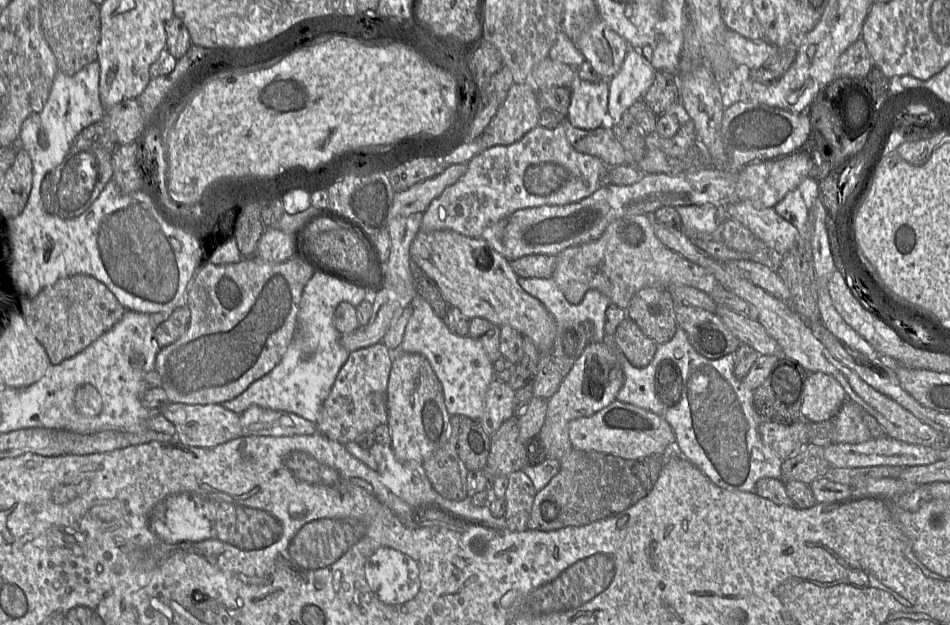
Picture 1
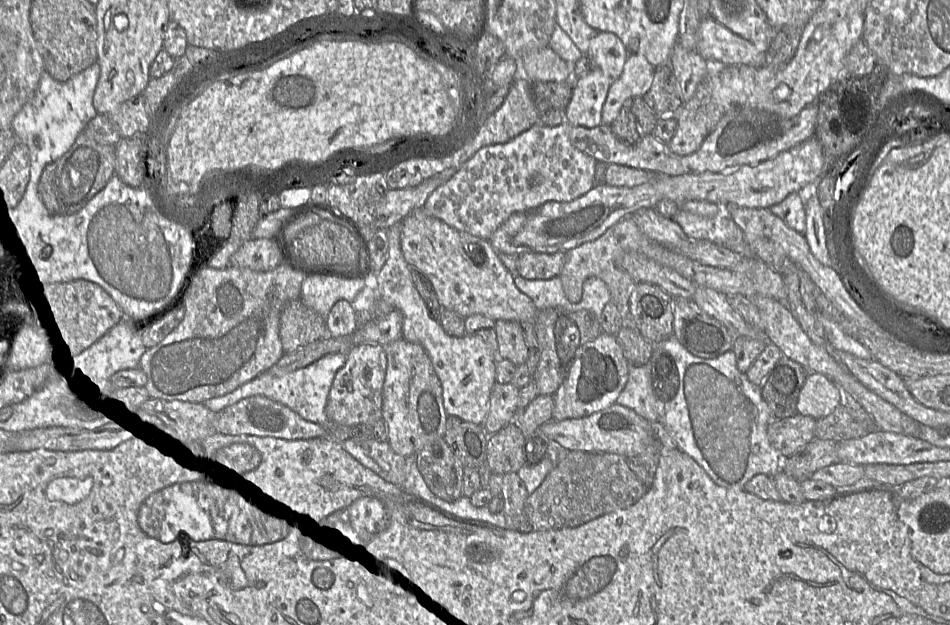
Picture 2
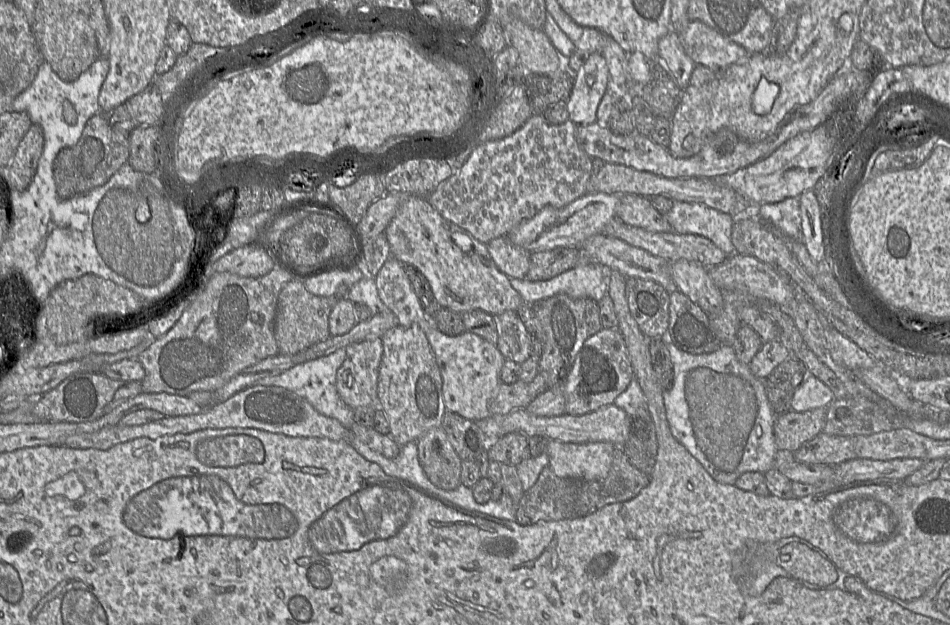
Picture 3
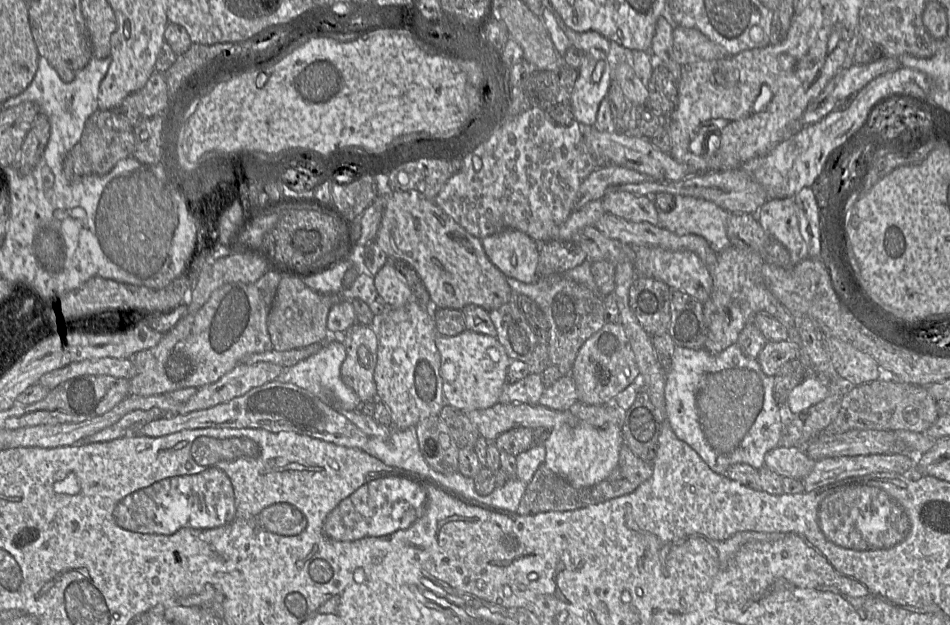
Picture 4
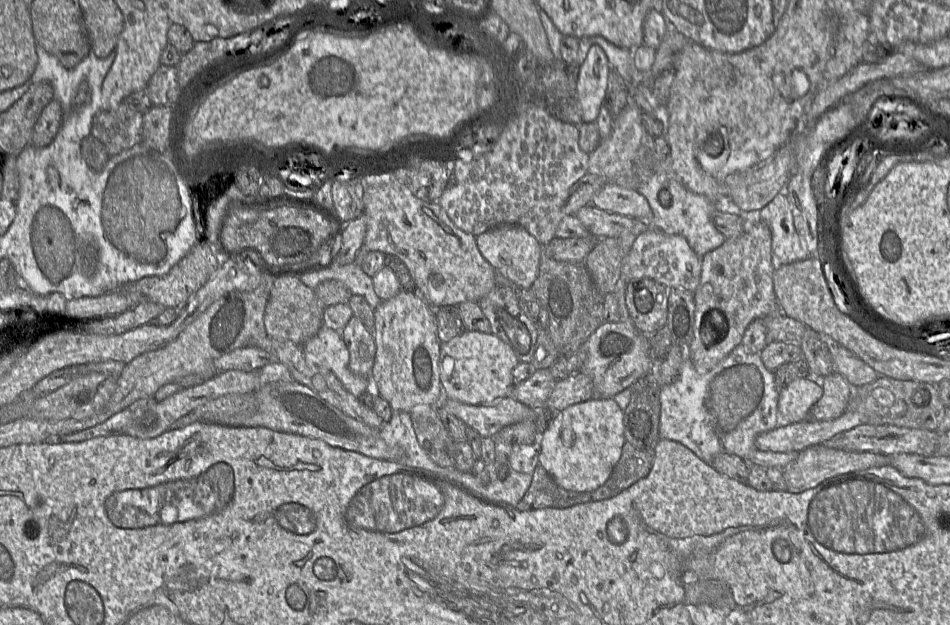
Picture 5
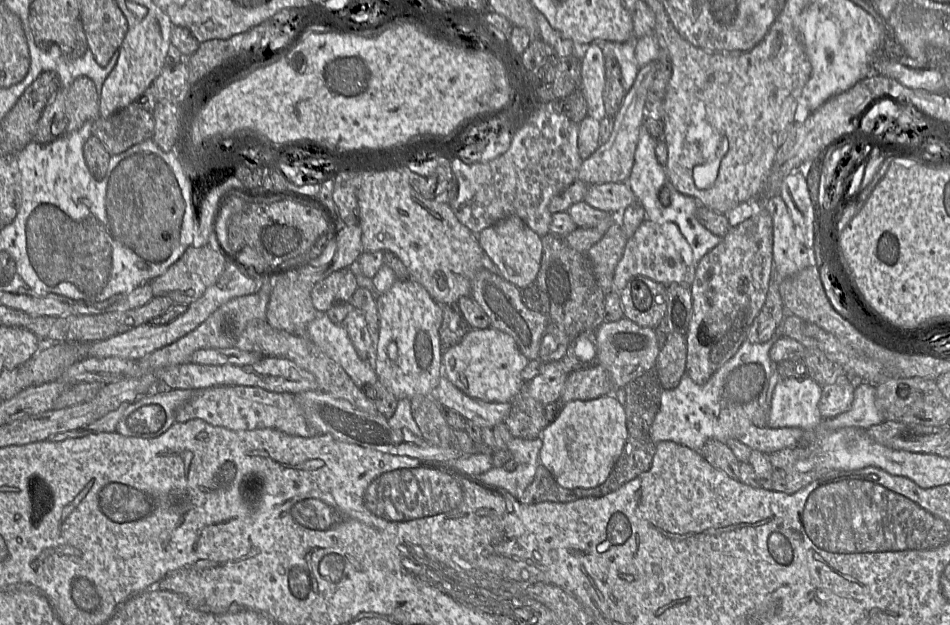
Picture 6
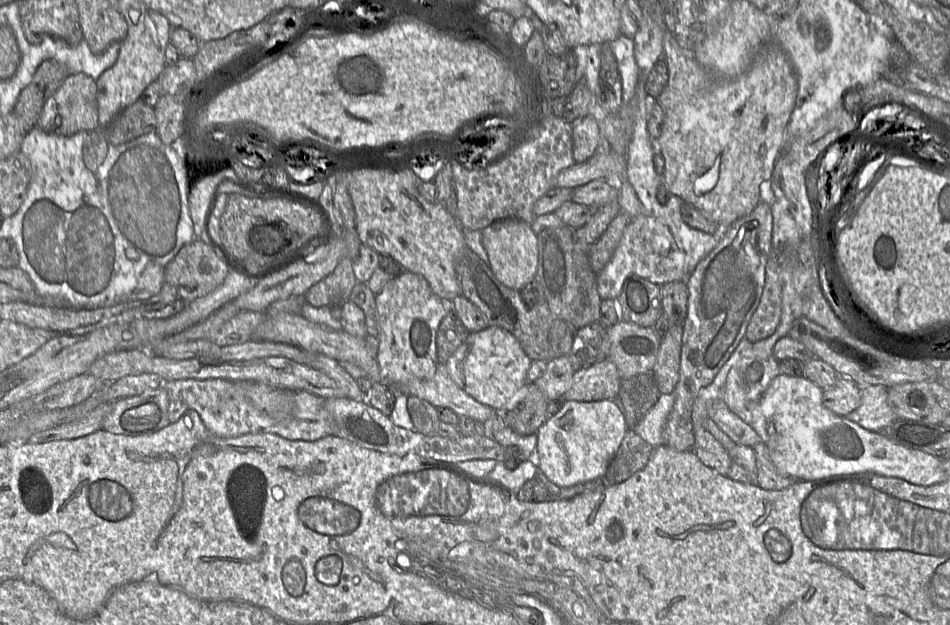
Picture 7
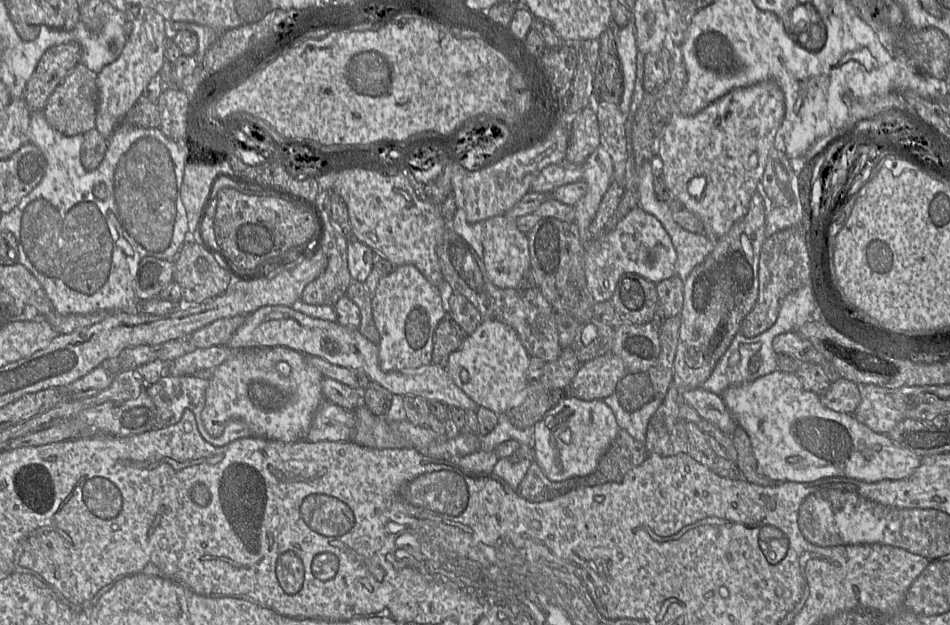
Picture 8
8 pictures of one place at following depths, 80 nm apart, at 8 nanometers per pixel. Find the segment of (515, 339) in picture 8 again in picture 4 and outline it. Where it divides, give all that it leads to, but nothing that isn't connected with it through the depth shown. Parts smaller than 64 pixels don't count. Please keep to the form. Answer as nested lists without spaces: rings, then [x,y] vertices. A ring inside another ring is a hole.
[[[465,329],[456,336],[437,334],[435,344],[440,353],[440,375],[446,404],[468,412],[486,409],[499,402],[507,383],[511,359],[496,337]]]

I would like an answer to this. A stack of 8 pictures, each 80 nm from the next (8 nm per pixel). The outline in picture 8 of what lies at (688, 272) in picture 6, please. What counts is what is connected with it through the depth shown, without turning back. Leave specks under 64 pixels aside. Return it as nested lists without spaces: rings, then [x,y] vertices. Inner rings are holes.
[[[636,206],[612,231],[605,236],[592,236],[585,245],[584,270],[587,286],[596,303],[610,301],[622,275],[635,273],[657,284],[676,275],[676,260],[676,250],[661,222]]]

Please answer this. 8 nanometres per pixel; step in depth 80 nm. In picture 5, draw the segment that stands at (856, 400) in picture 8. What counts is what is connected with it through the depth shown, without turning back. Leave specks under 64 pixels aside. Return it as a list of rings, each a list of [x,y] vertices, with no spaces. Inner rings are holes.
[[[831,373],[821,379],[823,395],[811,408],[808,418],[811,421],[827,421],[840,417],[847,409],[853,386],[839,373]]]

